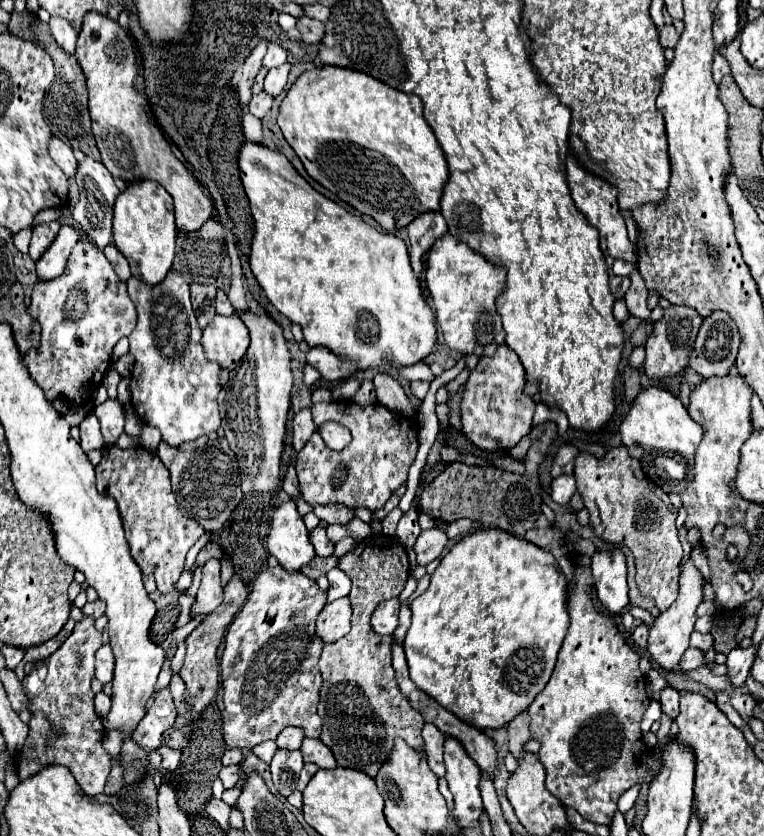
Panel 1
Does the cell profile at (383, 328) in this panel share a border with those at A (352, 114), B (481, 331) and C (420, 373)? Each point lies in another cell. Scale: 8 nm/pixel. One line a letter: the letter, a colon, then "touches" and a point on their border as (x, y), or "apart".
A: touches (387, 232)
B: touches (433, 314)
C: touches (407, 364)

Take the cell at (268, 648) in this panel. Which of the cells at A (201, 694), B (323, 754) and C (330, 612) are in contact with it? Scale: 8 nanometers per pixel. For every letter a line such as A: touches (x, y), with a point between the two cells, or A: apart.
A: touches (236, 614)
B: touches (312, 737)
C: touches (315, 623)

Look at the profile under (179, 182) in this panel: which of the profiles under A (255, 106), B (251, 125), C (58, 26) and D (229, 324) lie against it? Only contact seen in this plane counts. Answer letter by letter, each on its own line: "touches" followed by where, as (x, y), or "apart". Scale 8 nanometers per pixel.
A: apart
B: apart
C: touches (75, 43)
D: apart

